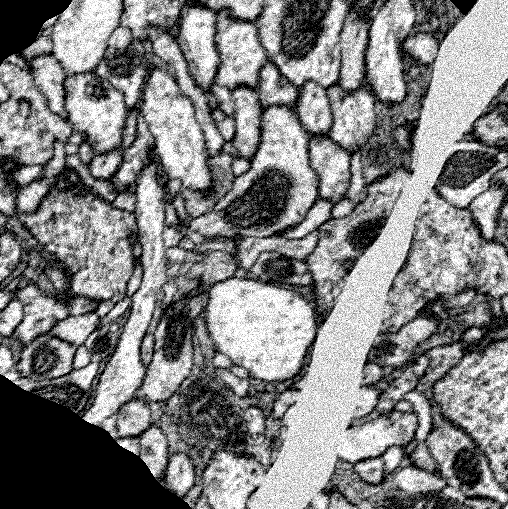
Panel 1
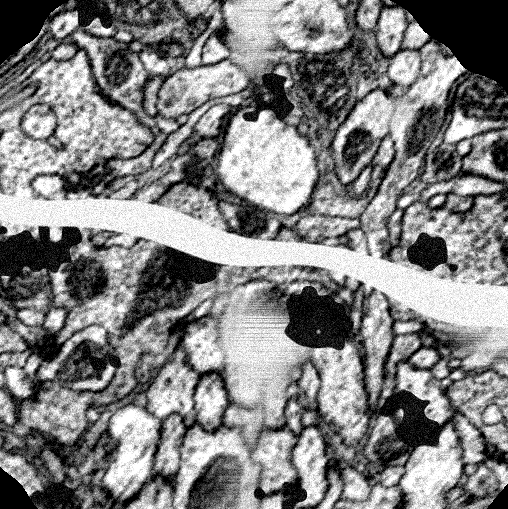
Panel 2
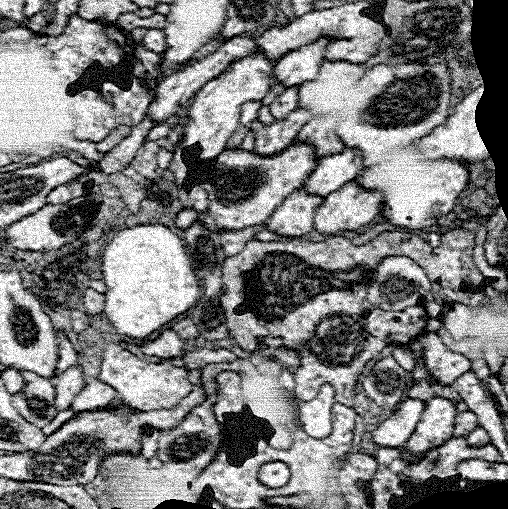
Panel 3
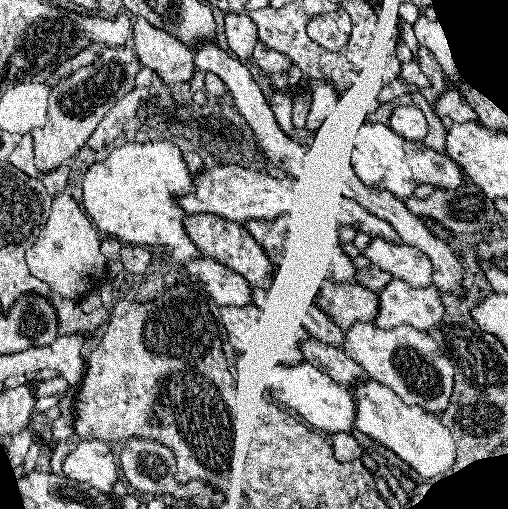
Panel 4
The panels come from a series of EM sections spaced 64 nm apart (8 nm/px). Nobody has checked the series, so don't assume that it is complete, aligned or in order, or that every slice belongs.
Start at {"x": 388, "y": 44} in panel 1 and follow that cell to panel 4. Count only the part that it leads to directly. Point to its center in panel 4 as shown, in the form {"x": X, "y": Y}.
{"x": 327, "y": 406}

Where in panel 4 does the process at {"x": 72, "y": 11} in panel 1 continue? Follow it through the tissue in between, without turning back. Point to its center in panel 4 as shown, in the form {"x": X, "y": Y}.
{"x": 493, "y": 163}

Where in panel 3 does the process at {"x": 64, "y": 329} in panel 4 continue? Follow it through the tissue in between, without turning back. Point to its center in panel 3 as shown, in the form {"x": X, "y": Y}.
{"x": 71, "y": 456}

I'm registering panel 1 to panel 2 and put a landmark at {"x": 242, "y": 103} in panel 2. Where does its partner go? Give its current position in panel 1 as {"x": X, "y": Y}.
{"x": 289, "y": 390}

